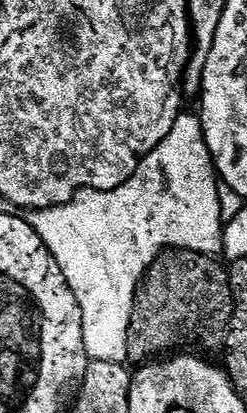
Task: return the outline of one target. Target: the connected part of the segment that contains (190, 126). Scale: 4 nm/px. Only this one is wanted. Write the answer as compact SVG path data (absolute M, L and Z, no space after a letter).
M181 111L180 117L174 122L174 130L170 130L170 134L166 134L166 138L162 138L162 142L158 142L156 149L149 154L136 168L136 172L122 186L118 186L114 190L106 190L99 192L93 188L86 188L83 192L79 192L74 199L65 204L59 204L53 208L38 208L31 213L30 223L32 229L38 234L38 238L42 238L42 242L50 250L50 254L58 262L58 266L62 270L62 274L66 278L66 282L70 286L70 290L74 290L74 298L80 307L82 314L82 338L86 342L86 354L89 361L97 360L98 362L114 362L115 364L124 364L128 360L128 331L132 325L132 311L134 310L135 290L139 288L145 272L150 265L157 260L161 252L174 248L182 250L190 250L197 252L203 256L215 257L223 253L224 222L221 218L221 200L220 200L220 180L216 170L216 163L212 160L210 150L207 148L206 138L204 137L201 119L195 111Z

